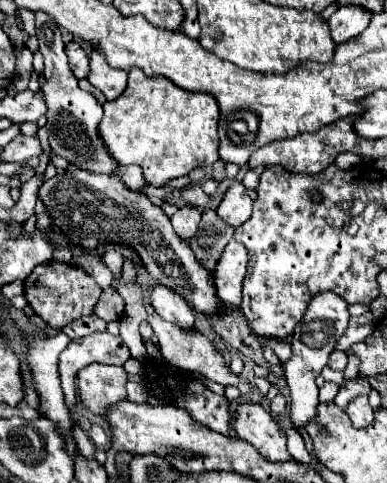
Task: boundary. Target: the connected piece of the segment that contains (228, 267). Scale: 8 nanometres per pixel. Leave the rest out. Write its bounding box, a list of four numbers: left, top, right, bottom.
[214,240,248,306]

